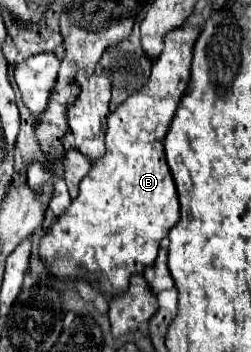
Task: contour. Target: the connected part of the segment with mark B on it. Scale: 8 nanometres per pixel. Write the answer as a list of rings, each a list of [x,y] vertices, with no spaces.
[[[184,23],[178,29],[172,29],[164,37],[164,51],[152,65],[152,75],[146,85],[130,95],[122,105],[116,107],[106,119],[106,153],[102,159],[92,163],[90,173],[80,181],[80,195],[72,201],[70,209],[58,217],[46,237],[40,241],[40,257],[42,261],[58,275],[66,277],[66,273],[76,273],[82,279],[82,271],[96,273],[98,289],[110,291],[112,295],[128,289],[128,279],[134,273],[142,273],[146,265],[152,265],[158,255],[160,241],[168,235],[168,231],[180,219],[180,203],[176,185],[166,165],[164,155],[164,137],[168,133],[172,115],[188,87],[190,79],[190,61],[194,41],[202,27]]]

